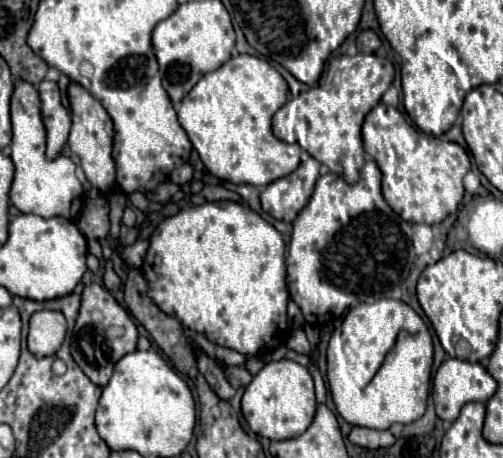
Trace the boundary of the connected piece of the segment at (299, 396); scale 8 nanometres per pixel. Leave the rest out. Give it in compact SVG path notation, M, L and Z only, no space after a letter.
M277 360L265 364L245 388L241 398L241 410L249 428L269 440L287 440L299 436L309 428L315 414L315 390L309 370L293 360Z

